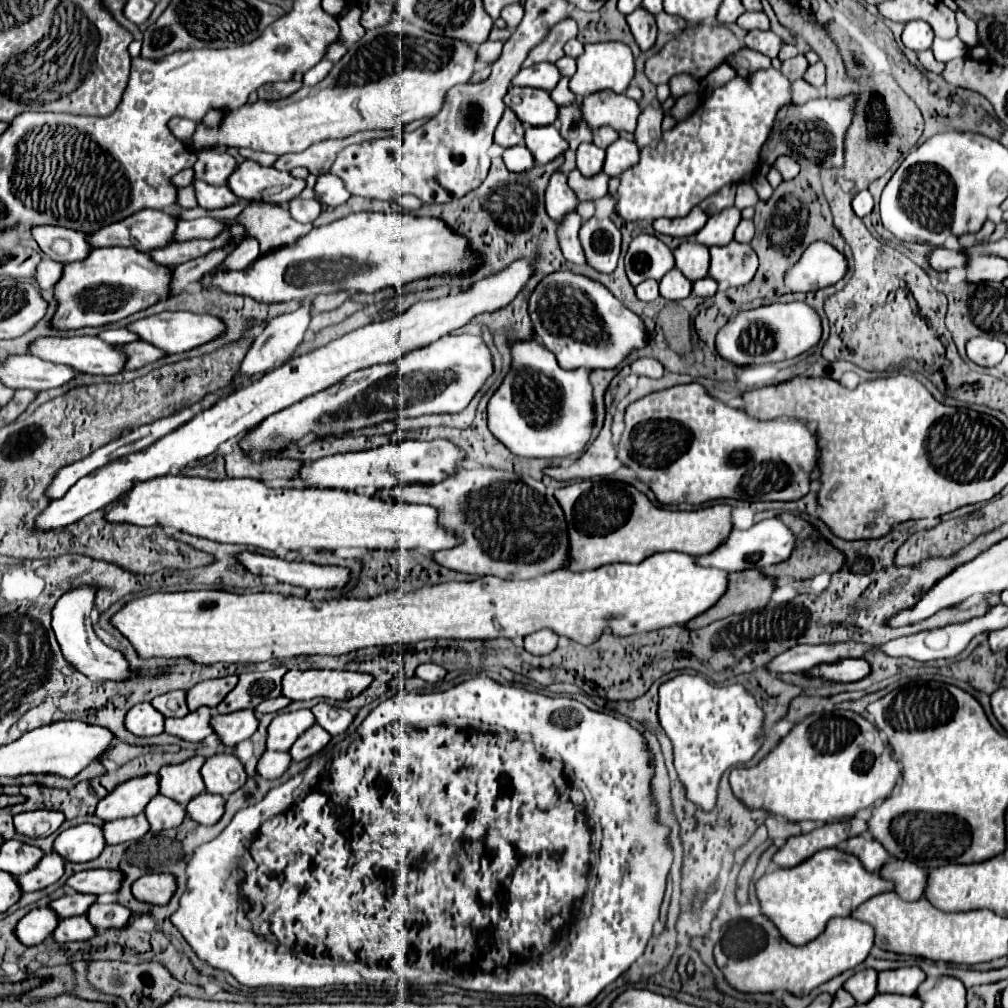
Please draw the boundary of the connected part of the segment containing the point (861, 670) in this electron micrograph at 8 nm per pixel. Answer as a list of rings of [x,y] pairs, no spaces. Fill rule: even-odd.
[[[846,658],[842,662],[836,664],[822,664],[816,666],[814,670],[810,670],[810,676],[822,676],[824,680],[830,682],[856,682],[862,680],[870,674],[870,662],[866,662],[864,658],[856,660],[856,658]]]

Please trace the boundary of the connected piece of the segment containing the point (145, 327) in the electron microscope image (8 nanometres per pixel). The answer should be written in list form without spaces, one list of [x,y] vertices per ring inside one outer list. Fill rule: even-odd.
[[[162,312],[150,318],[142,318],[136,322],[130,322],[126,326],[130,332],[138,334],[140,340],[164,350],[166,354],[170,352],[186,352],[190,348],[196,348],[208,340],[214,340],[216,336],[222,334],[224,326],[218,318],[208,316],[208,314],[192,314],[192,312]]]

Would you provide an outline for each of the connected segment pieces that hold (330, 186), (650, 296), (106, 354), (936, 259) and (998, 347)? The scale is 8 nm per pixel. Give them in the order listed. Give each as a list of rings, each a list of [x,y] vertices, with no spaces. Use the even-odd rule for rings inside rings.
[[[320,174],[318,182],[314,186],[314,198],[322,202],[324,206],[336,208],[344,204],[352,194],[346,190],[344,182],[334,174]]]
[[[644,280],[642,284],[636,286],[636,296],[642,300],[642,302],[652,302],[656,300],[660,294],[658,294],[658,282],[656,280]]]
[[[40,336],[28,344],[28,352],[54,364],[74,366],[76,372],[84,374],[118,374],[126,360],[126,356],[120,354],[112,344],[106,344],[96,336]]]
[[[934,248],[930,254],[930,264],[934,270],[950,270],[954,266],[966,266],[968,254],[964,250],[948,250],[948,248]]]
[[[970,338],[966,342],[968,358],[980,366],[996,366],[1006,354],[1004,342],[996,338]]]

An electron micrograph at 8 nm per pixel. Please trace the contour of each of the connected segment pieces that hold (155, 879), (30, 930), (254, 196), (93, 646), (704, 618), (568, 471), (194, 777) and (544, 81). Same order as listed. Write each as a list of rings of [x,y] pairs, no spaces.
[[[146,874],[132,884],[132,894],[136,900],[162,906],[168,904],[176,892],[176,876],[172,874]]]
[[[36,908],[18,922],[16,936],[26,946],[42,944],[52,936],[52,930],[56,930],[58,920],[58,916],[52,916],[52,908]]]
[[[244,160],[228,178],[228,186],[238,198],[286,206],[294,196],[300,196],[306,188],[306,180],[296,178],[290,172],[276,170],[274,166]]]
[[[80,586],[76,590],[66,592],[52,610],[52,628],[56,632],[58,644],[62,648],[62,654],[66,662],[70,662],[78,672],[82,672],[88,678],[100,678],[100,680],[114,680],[122,682],[126,678],[140,678],[142,674],[128,668],[128,660],[122,652],[116,652],[108,648],[102,640],[96,638],[92,624],[90,624],[90,612],[94,606],[94,592],[92,586]]]
[[[758,568],[734,572],[730,578],[728,592],[716,602],[716,606],[712,606],[706,614],[700,614],[698,618],[690,620],[686,626],[690,630],[696,630],[732,614],[744,614],[750,610],[764,608],[770,602],[774,588],[776,580],[768,578]]]
[[[612,420],[604,424],[604,432],[600,432],[600,436],[588,446],[580,460],[576,460],[568,468],[546,468],[544,474],[556,480],[576,480],[614,474],[618,468],[622,468],[624,464],[616,458],[616,446],[612,444],[610,424]]]
[[[194,756],[176,766],[164,766],[160,770],[160,794],[186,806],[194,796],[204,792],[204,780],[200,768],[204,764],[202,756]]]
[[[536,64],[536,66],[522,68],[512,78],[512,86],[532,86],[550,92],[558,84],[558,80],[560,80],[560,72],[556,70],[554,64]]]

